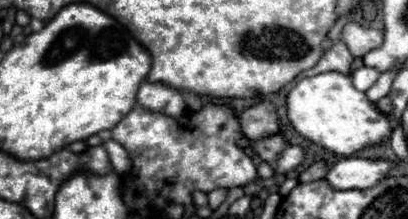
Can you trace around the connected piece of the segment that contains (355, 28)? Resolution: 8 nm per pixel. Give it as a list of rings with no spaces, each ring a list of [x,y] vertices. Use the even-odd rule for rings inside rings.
[[[349,21],[345,25],[341,39],[349,47],[353,57],[363,57],[365,53],[369,53],[371,49],[377,49],[381,45],[381,37],[379,37],[377,29],[369,29],[369,27],[363,27],[353,21]]]

